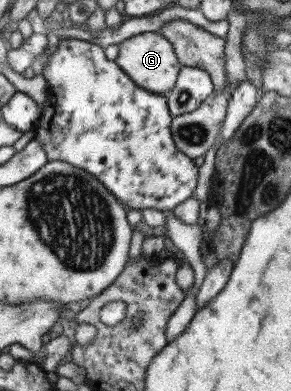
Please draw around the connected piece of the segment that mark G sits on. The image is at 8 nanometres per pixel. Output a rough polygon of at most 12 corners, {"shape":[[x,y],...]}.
{"shape":[[158,32],[121,41],[114,62],[137,87],[169,92],[180,70]]}

